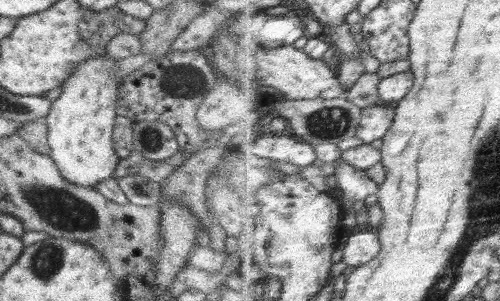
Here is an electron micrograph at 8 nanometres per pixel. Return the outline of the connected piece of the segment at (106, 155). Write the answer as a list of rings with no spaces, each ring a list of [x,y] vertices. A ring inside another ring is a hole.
[[[110,56],[90,58],[78,66],[78,70],[61,84],[62,94],[51,103],[50,111],[44,118],[47,122],[47,143],[51,148],[50,158],[58,168],[62,178],[78,186],[94,187],[102,180],[114,179],[120,158],[113,145],[113,128],[116,118],[116,101],[120,80],[116,80],[110,71],[114,69],[114,59]]]

